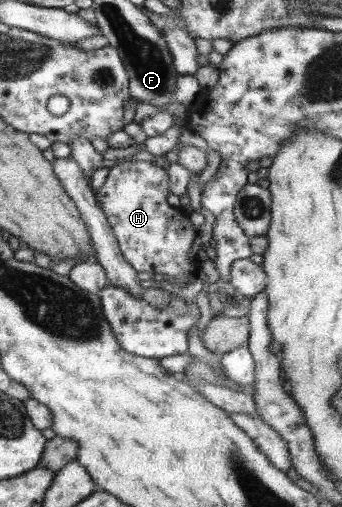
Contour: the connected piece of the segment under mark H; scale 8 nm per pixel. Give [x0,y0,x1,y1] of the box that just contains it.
[95,161,200,288]

